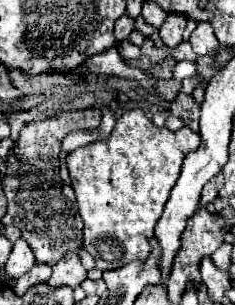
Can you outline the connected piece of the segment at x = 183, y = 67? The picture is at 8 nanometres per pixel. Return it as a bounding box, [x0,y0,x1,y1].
[173,61,195,81]

